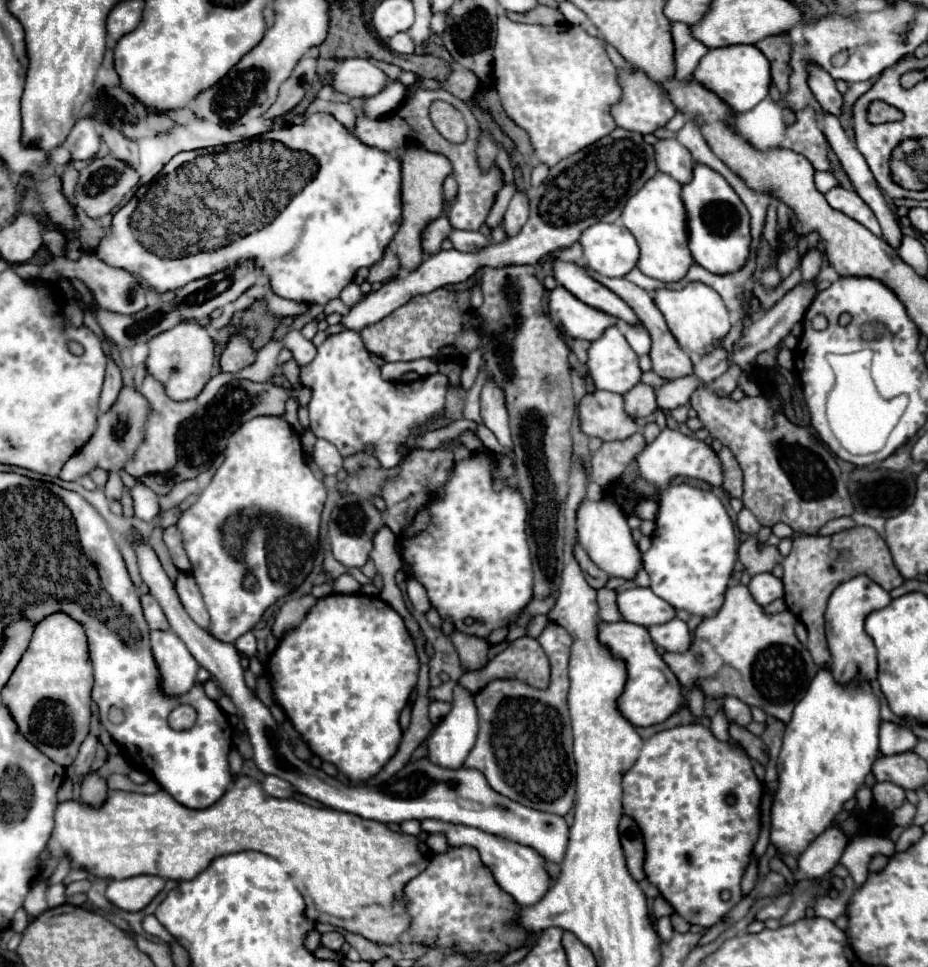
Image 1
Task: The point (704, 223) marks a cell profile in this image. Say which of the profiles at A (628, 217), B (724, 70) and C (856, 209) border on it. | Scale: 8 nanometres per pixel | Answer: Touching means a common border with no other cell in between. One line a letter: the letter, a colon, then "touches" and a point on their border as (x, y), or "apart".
A: touches (686, 224)
B: apart
C: apart

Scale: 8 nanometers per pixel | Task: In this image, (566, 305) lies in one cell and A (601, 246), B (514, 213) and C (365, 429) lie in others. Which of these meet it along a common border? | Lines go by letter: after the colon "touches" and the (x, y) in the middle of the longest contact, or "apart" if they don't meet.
A: apart
B: apart
C: apart

